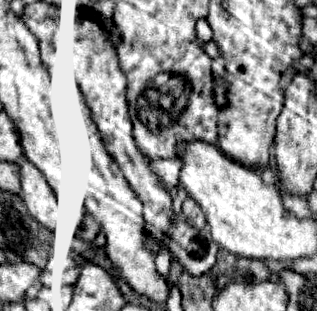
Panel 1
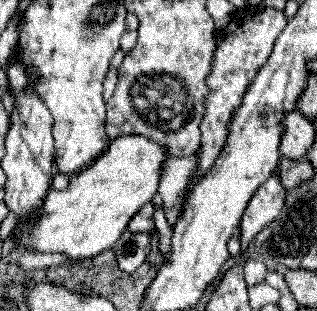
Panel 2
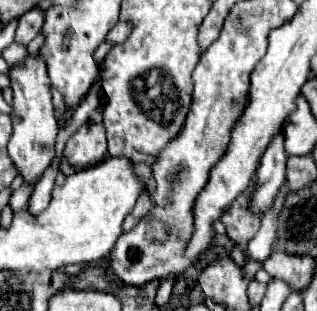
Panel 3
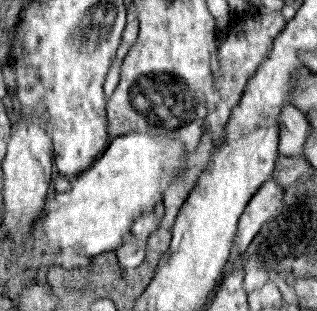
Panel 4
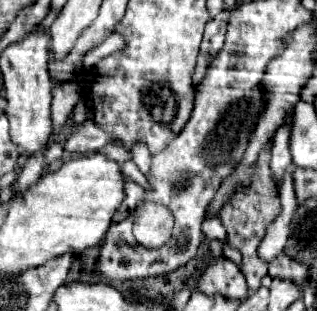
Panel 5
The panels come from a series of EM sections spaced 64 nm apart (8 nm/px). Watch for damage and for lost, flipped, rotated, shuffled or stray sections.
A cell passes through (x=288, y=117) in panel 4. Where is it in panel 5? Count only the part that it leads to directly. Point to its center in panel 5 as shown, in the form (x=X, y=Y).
(x=310, y=141)

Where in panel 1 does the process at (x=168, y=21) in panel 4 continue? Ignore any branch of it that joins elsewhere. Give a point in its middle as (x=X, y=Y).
(x=166, y=75)

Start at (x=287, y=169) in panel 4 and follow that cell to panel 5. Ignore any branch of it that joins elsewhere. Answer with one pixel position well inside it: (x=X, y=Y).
(x=309, y=182)

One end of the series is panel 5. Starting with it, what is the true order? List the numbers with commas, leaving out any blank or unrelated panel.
5, 3, 1, 2, 4

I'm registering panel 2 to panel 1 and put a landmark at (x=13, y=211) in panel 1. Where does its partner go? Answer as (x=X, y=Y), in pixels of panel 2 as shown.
(x=298, y=211)

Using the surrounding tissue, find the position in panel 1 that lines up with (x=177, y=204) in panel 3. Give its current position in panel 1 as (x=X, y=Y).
(x=153, y=210)

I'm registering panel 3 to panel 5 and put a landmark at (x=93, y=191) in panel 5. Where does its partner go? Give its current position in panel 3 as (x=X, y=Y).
(x=97, y=198)

